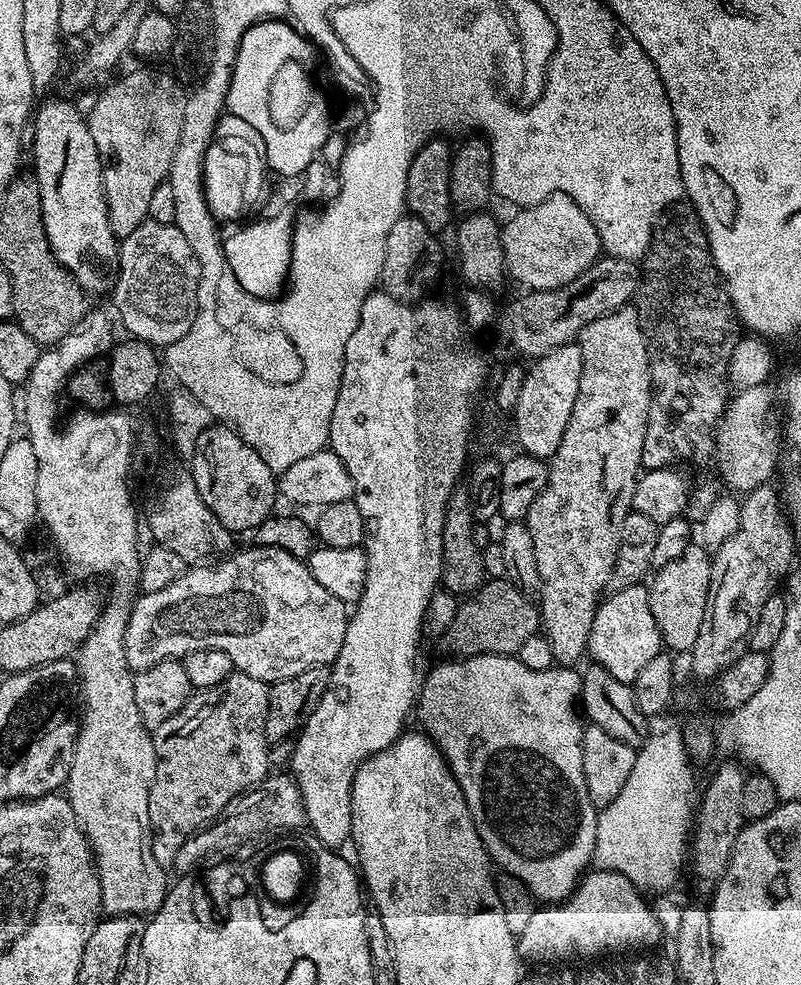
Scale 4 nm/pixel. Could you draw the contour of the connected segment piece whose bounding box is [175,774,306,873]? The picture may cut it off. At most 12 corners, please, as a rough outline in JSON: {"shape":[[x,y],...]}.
{"shape":[[269,774],[182,842],[193,871],[263,832],[305,827],[291,775]]}

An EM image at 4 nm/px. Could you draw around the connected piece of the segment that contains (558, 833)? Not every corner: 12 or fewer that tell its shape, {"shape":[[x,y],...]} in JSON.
{"shape":[[448,658],[419,685],[499,871],[592,864],[581,673]]}

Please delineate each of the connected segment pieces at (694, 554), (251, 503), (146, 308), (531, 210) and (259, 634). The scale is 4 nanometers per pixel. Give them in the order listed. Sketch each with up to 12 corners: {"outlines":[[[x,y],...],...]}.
{"outlines":[[[693,543],[647,585],[663,647],[692,651],[712,556]],[[235,430],[198,437],[190,475],[233,534],[273,515],[278,480]],[[175,224],[119,241],[114,297],[129,337],[194,326],[200,263]],[[564,192],[503,221],[521,289],[574,282],[600,235]],[[233,551],[133,603],[133,673],[213,648],[271,686],[349,609],[301,557]]]}

